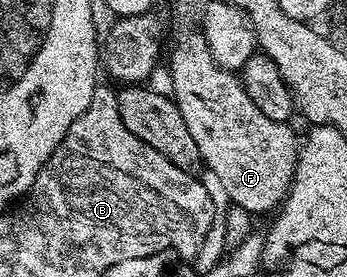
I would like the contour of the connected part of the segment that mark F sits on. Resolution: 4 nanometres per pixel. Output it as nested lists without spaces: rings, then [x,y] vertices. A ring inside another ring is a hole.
[[[198,31],[196,41],[184,41],[180,49],[171,46],[170,51],[176,55],[176,61],[169,57],[166,61],[166,68],[173,77],[171,96],[182,111],[182,119],[186,119],[186,127],[190,127],[190,135],[194,138],[194,143],[198,143],[201,162],[219,176],[220,182],[226,187],[231,204],[238,205],[253,215],[268,212],[271,214],[284,204],[288,191],[292,188],[292,181],[296,177],[298,156],[296,133],[291,129],[293,127],[291,124],[266,119],[266,115],[262,115],[262,111],[254,107],[254,99],[246,95],[244,85],[235,72],[223,69],[222,66],[212,69],[215,60],[213,58],[208,61],[211,51],[205,38],[200,41],[203,36],[203,33]]]

